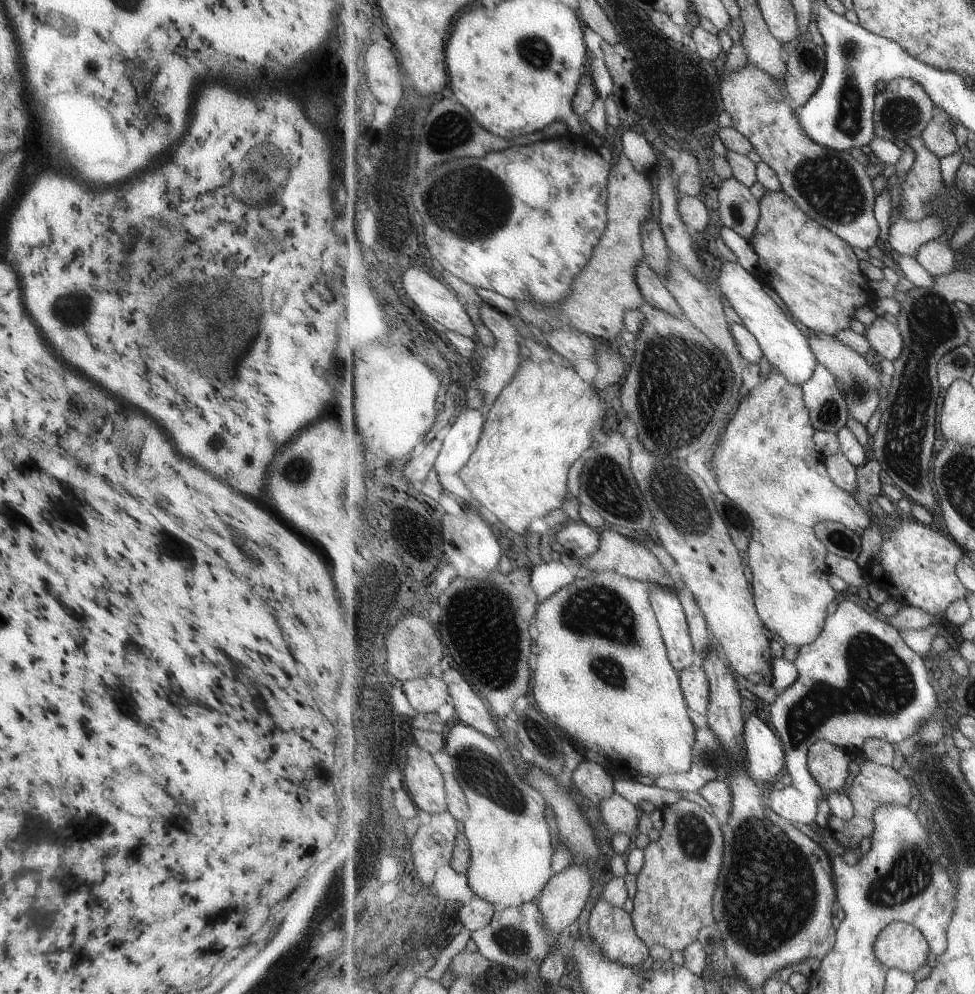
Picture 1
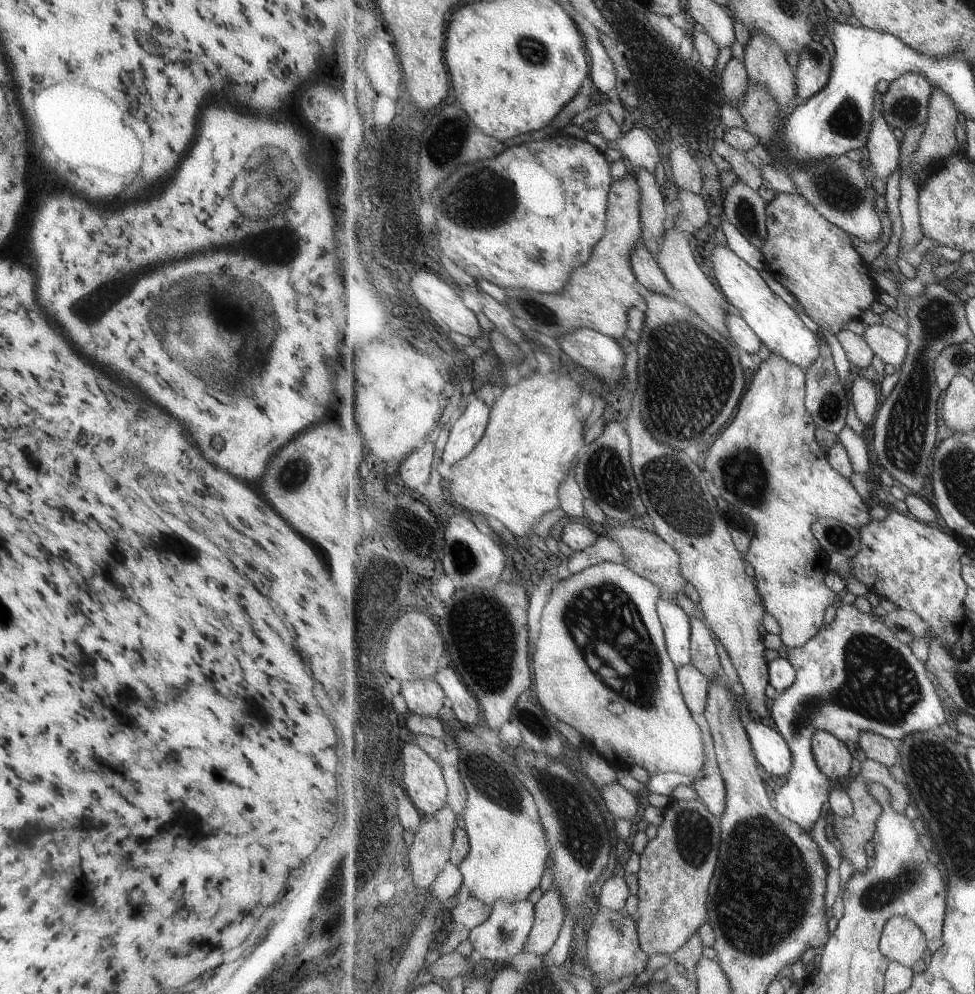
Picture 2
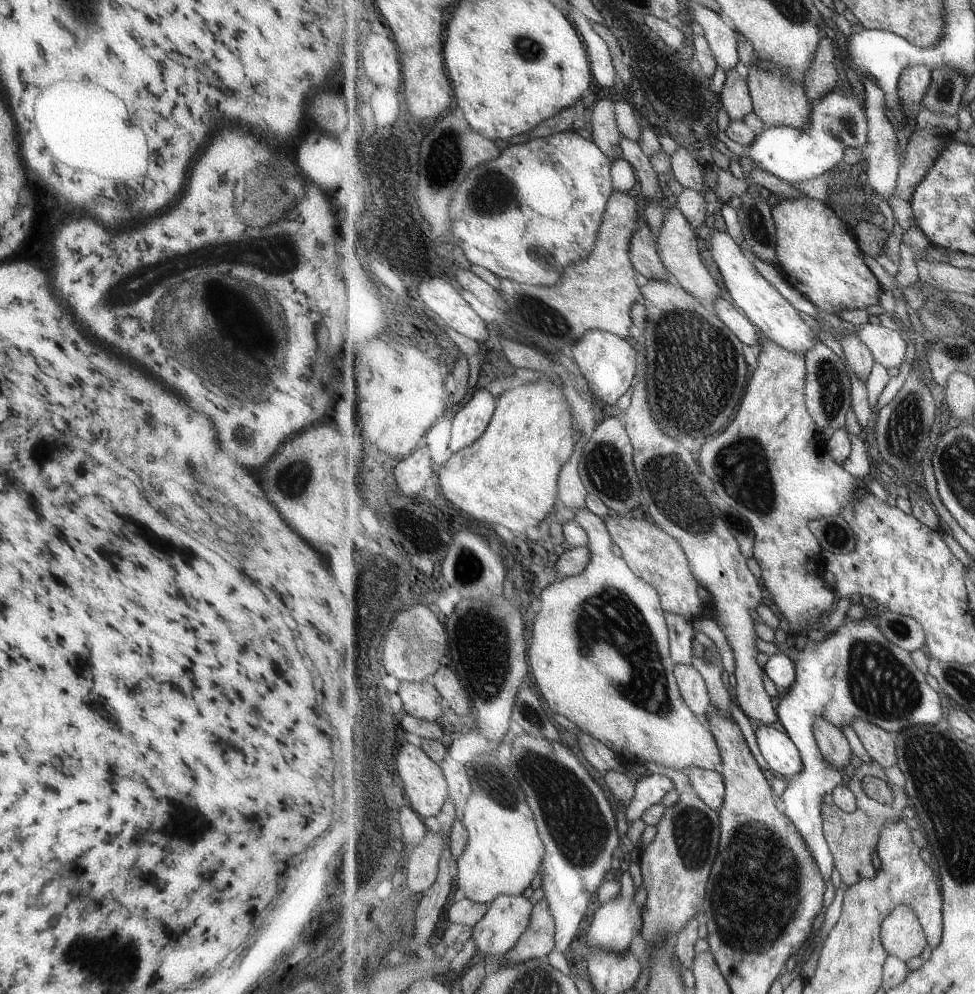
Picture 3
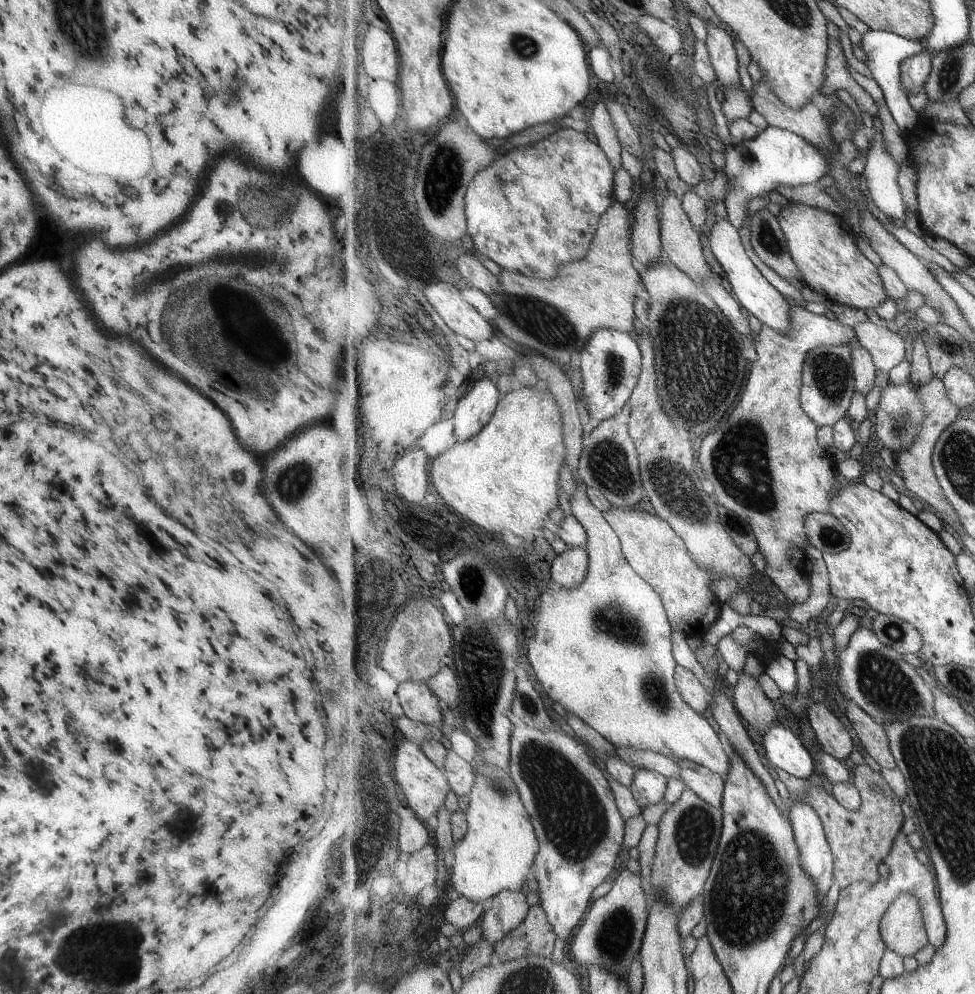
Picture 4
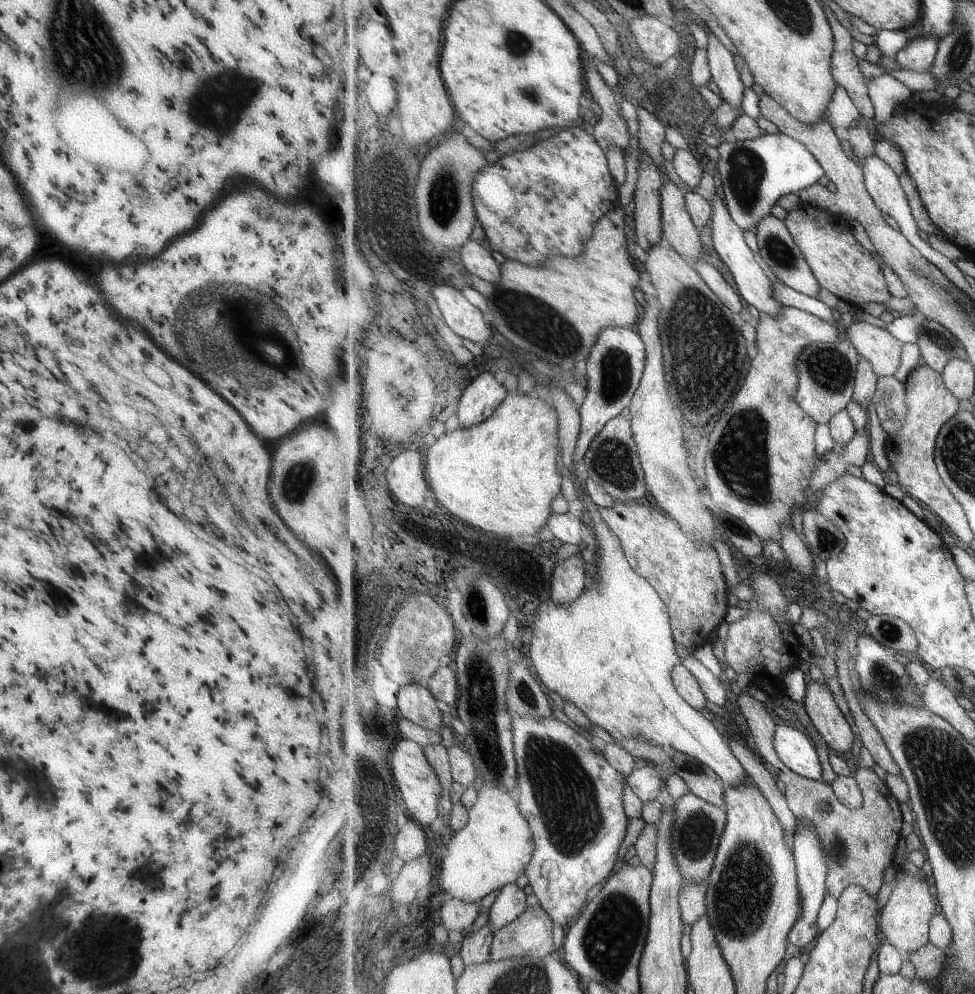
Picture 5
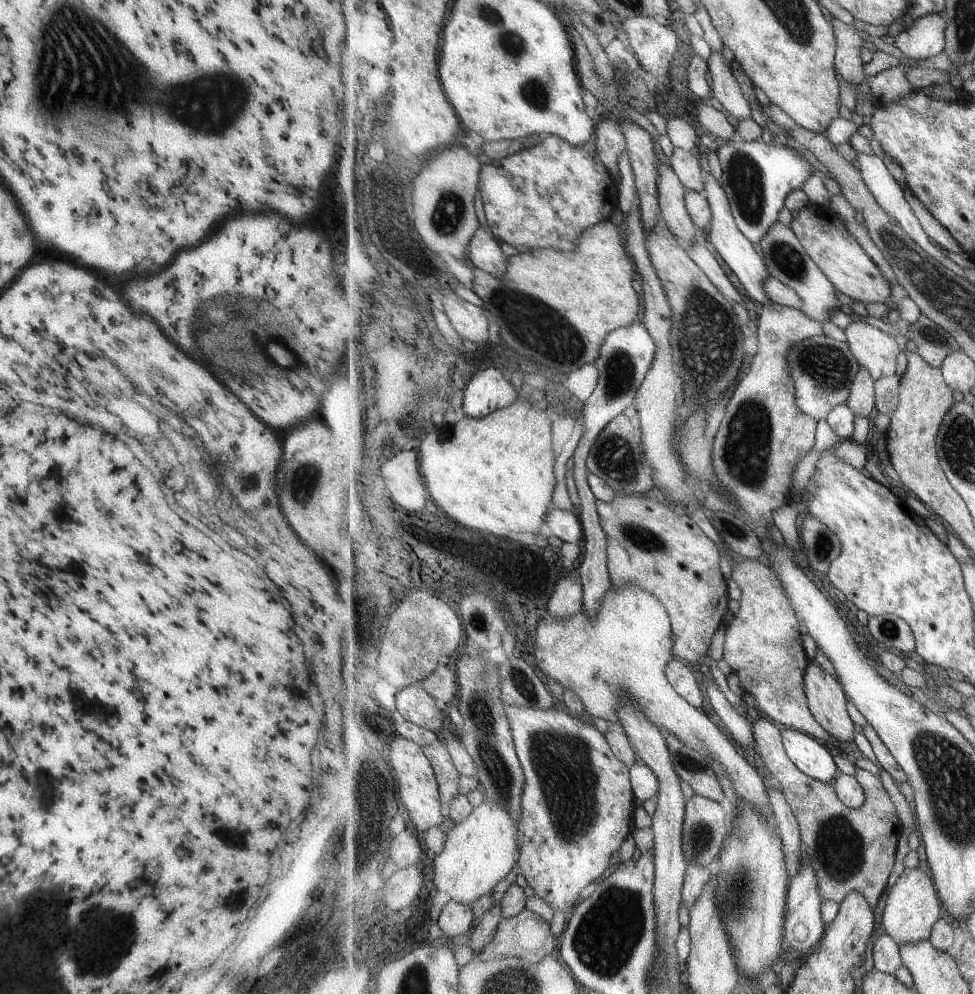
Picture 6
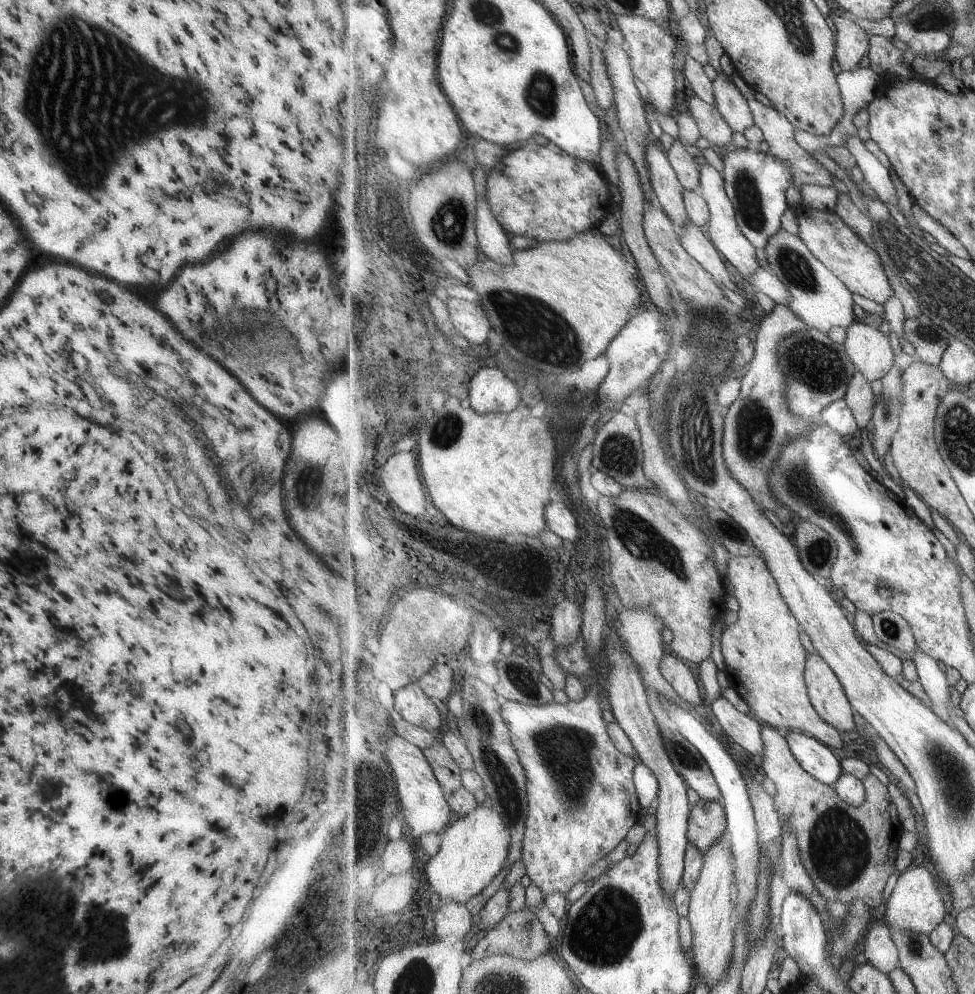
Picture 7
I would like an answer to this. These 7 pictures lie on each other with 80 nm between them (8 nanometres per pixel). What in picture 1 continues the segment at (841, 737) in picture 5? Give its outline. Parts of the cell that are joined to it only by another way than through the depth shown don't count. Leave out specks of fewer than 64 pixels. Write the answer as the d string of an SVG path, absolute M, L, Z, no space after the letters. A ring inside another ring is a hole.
M825 739L813 744L808 767L823 790L831 794L847 784L851 757L848 751Z

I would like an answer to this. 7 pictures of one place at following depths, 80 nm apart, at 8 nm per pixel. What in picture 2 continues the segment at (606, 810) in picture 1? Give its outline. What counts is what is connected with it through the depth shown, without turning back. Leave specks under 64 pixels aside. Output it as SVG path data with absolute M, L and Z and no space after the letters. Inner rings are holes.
M618 780L607 785L601 790L607 814L613 821L624 818L627 821L633 820L639 812L639 804L634 794L631 794Z

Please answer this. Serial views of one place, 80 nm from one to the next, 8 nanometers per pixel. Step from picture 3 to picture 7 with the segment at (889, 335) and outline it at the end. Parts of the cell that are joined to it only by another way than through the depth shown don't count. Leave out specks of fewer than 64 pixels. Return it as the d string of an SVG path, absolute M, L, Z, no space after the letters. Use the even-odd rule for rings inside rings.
M855 323L847 328L844 344L855 366L869 382L882 379L894 367L891 340L879 327Z

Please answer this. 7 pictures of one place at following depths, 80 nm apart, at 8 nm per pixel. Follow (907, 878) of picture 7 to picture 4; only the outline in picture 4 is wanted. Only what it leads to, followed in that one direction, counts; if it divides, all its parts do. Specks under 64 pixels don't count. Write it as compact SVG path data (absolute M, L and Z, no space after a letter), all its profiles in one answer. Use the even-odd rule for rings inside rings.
M907 893L889 907L880 922L882 943L903 958L913 957L930 943L920 902Z

